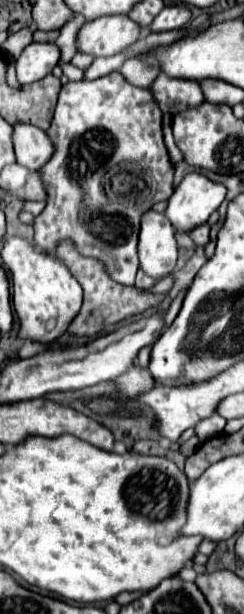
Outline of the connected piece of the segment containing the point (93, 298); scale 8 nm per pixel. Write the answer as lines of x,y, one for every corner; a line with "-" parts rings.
73,240
59,242
55,252
69,266
69,270
73,270
73,276
77,278
77,282
81,282
81,286
85,290
83,306
81,306
79,314
73,318
73,322
67,328
67,334
71,334
71,336
97,336
109,324
119,324
119,322
123,322
123,320
127,320
131,316
143,314
149,308
159,308
161,302
167,296
167,294
153,294
147,288
123,286
123,284
115,282
109,276
109,272
105,270
105,264
101,260
97,260
97,258
87,258
83,254
79,254

